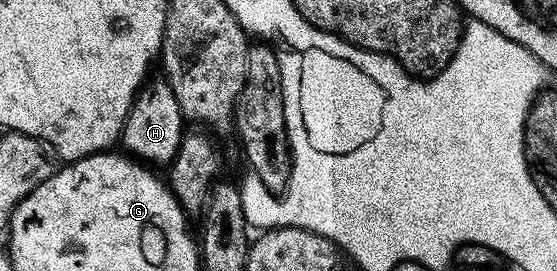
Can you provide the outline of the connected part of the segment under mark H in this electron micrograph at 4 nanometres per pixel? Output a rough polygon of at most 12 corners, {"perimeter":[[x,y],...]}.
{"perimeter":[[171,84],[137,91],[119,142],[142,163],[173,161],[187,123]]}

